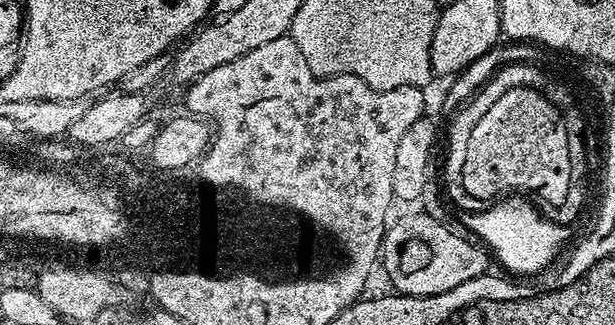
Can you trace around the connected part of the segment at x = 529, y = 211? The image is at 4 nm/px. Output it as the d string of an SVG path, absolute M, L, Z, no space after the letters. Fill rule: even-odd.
M507 204L481 211L464 211L460 216L465 229L474 237L498 250L506 271L514 275L538 275L549 265L565 232L562 225L549 219L538 207Z

